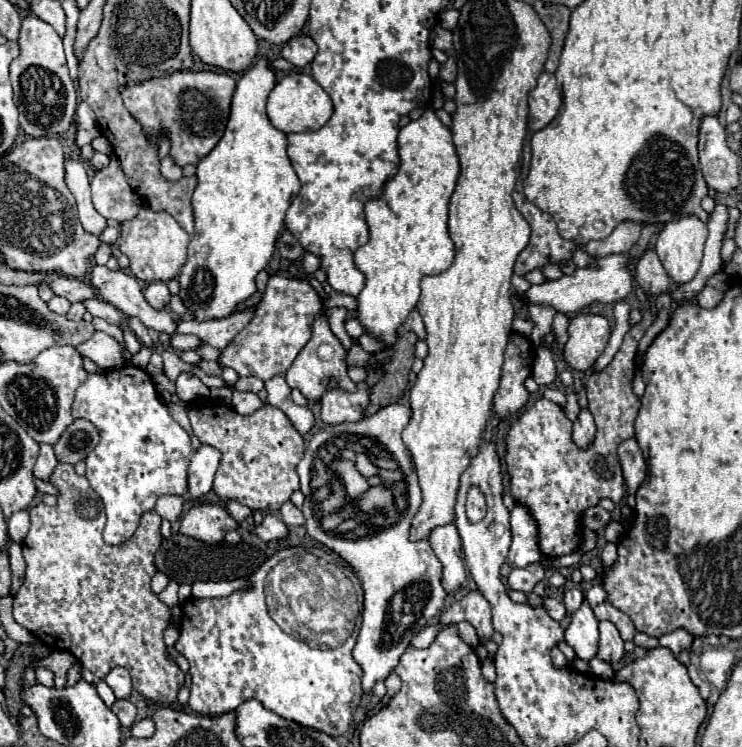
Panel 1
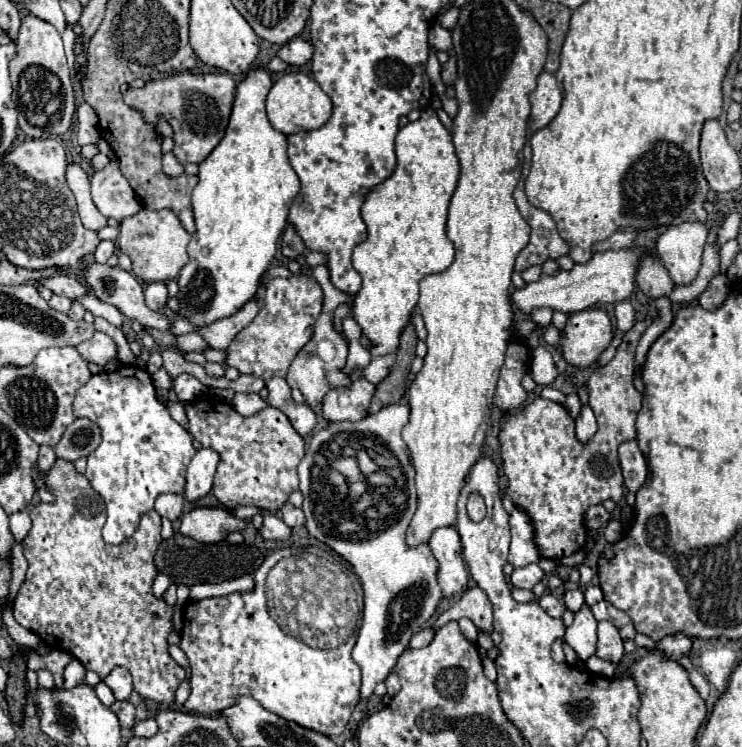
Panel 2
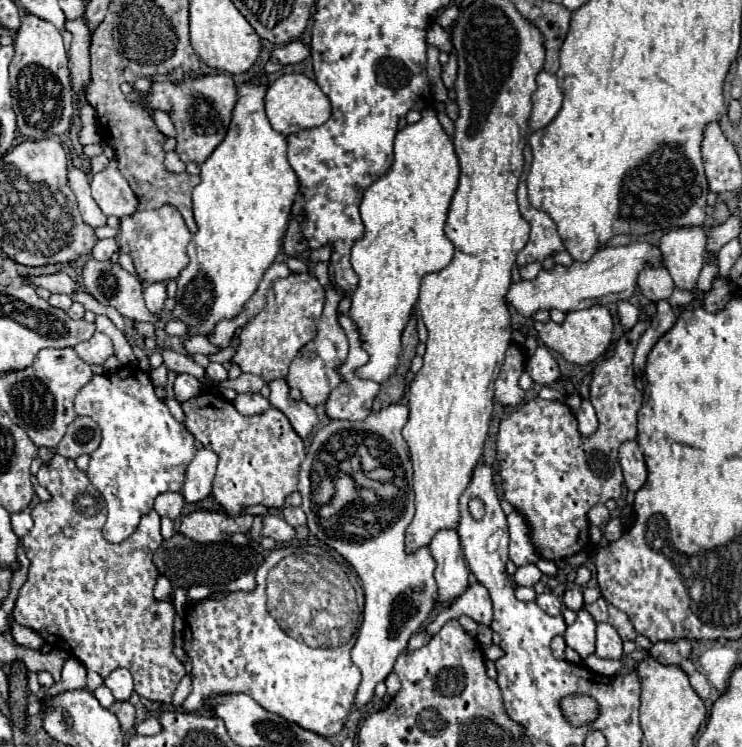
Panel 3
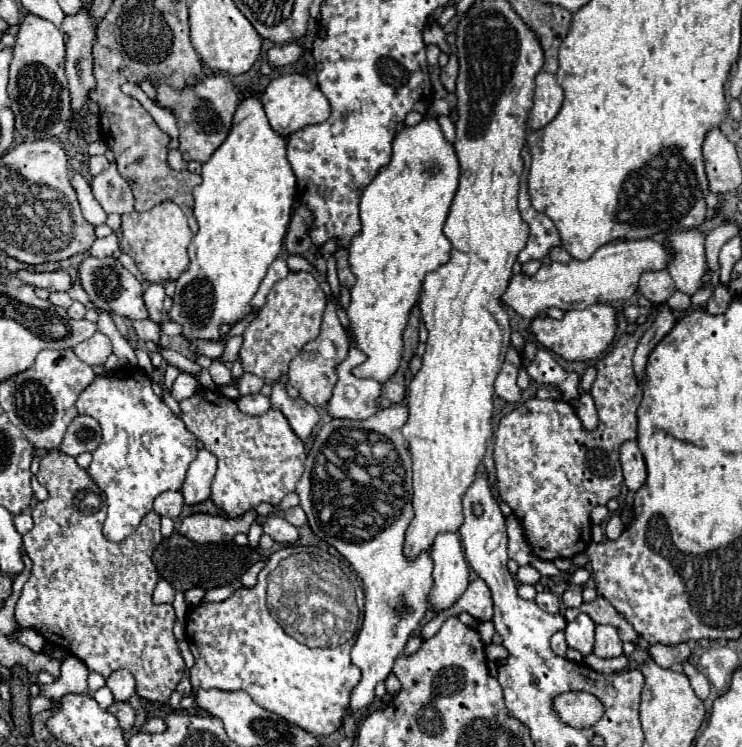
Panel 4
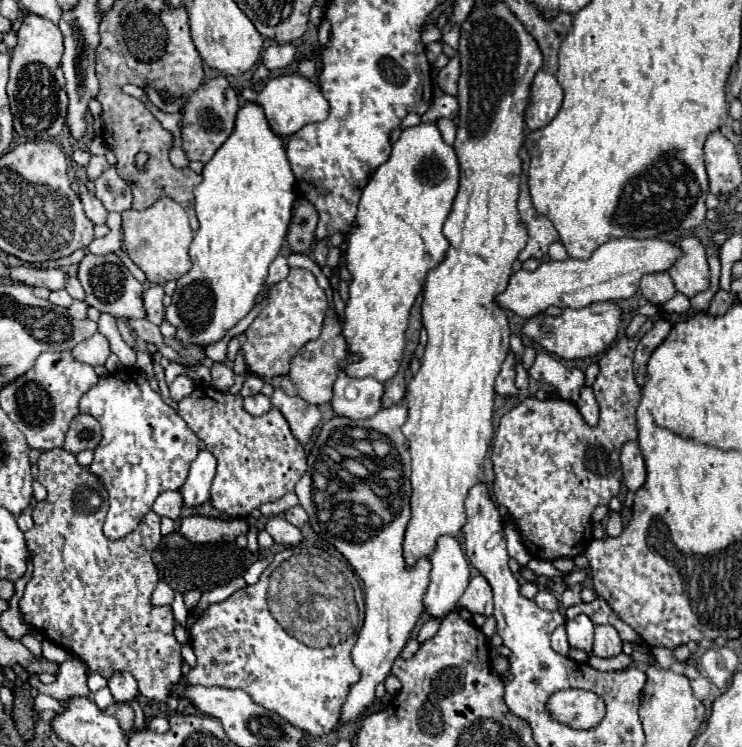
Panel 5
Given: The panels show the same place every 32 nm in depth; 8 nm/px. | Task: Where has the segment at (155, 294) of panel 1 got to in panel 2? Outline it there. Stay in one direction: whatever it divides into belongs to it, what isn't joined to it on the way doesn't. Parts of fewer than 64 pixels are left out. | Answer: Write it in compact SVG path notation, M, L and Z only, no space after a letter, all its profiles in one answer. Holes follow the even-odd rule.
M152 282L152 284L148 284L146 290L144 290L144 296L146 296L148 308L152 308L152 310L164 310L164 306L166 306L166 302L170 298L164 282Z

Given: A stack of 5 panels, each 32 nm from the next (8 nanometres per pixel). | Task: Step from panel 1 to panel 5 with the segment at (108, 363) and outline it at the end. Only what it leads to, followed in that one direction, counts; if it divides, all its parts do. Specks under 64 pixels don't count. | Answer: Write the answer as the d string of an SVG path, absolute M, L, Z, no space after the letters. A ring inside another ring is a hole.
M96 332L94 336L90 336L88 340L80 342L74 350L72 350L72 356L84 364L90 364L90 366L98 366L98 364L104 364L106 358L110 356L110 342L106 336L102 336L100 332Z

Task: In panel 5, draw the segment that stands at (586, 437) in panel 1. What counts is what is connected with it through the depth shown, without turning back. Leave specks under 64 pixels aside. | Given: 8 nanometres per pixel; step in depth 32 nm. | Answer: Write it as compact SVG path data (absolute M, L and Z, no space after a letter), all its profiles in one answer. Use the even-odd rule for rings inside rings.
M582 388L580 390L580 398L578 398L576 406L578 406L578 410L580 410L580 414L582 414L582 418L584 418L584 422L588 426L596 426L598 424L598 404L596 404L594 394L592 394L590 388Z

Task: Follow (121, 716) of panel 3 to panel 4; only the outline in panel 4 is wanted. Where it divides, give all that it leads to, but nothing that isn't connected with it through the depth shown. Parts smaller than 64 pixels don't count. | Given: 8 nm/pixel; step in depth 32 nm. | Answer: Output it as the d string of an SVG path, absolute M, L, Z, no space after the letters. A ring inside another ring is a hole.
M114 702L108 708L108 712L112 712L118 718L122 730L130 730L134 726L134 708L128 702Z

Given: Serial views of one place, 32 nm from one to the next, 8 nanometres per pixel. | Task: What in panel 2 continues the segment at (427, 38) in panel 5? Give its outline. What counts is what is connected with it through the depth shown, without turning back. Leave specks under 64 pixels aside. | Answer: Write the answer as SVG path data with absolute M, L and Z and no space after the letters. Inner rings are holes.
M438 24L430 28L428 42L430 42L430 46L436 48L436 50L444 50L444 52L450 52L450 50L452 50L452 36L450 36L450 30L446 30L446 28L438 26Z

